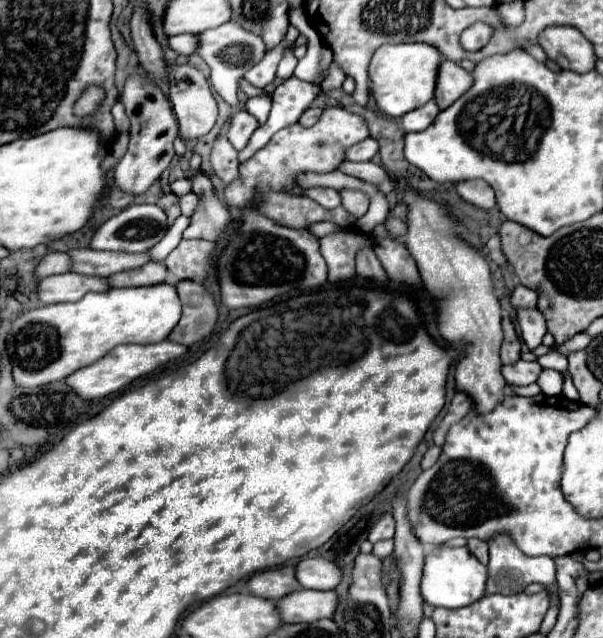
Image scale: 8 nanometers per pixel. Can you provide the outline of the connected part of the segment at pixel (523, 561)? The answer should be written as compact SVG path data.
M496 536L488 542L490 546L490 564L488 564L488 582L486 582L486 594L496 594L500 588L524 588L528 584L542 584L544 590L558 598L558 584L556 584L556 564L550 556L536 556L530 558L522 554L508 536Z

